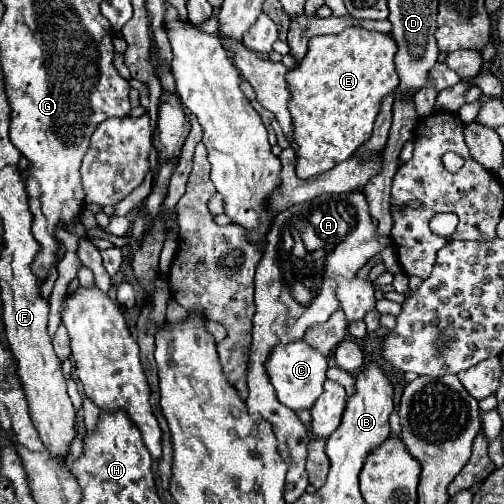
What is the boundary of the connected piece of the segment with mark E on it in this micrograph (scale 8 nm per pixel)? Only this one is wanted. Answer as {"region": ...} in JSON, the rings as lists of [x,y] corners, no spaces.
{"region":[[[348,27],[338,35],[320,35],[310,39],[308,53],[296,65],[296,69],[286,75],[286,83],[290,87],[290,115],[294,125],[294,141],[298,145],[296,175],[300,179],[308,179],[332,169],[340,161],[346,161],[350,155],[354,155],[356,149],[362,147],[366,139],[370,139],[370,131],[380,111],[382,97],[398,87],[394,55],[396,43],[390,35],[368,31],[362,27]]]}

